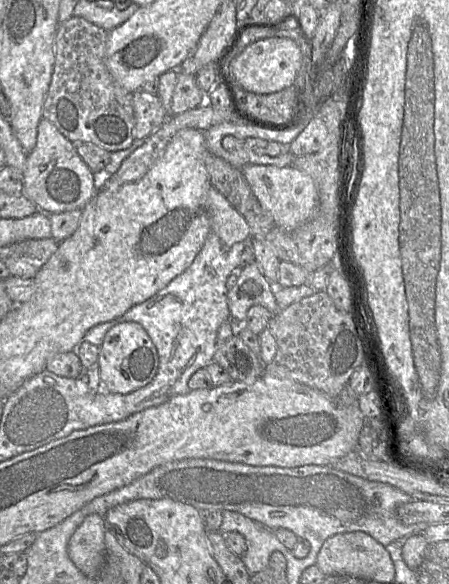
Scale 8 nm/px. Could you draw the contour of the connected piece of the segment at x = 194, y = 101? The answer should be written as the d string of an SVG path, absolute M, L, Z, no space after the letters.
M177 70L177 83L173 92L169 116L179 115L206 103L208 93L202 92L196 83L196 75Z

